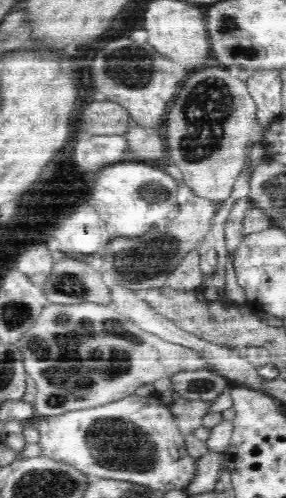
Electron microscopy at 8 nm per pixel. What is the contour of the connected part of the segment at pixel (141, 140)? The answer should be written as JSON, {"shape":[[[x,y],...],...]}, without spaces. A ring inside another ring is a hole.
{"shape":[[[132,125],[123,134],[128,144],[128,159],[144,161],[144,159],[160,159],[168,153],[167,141],[161,139],[154,129]]]}

